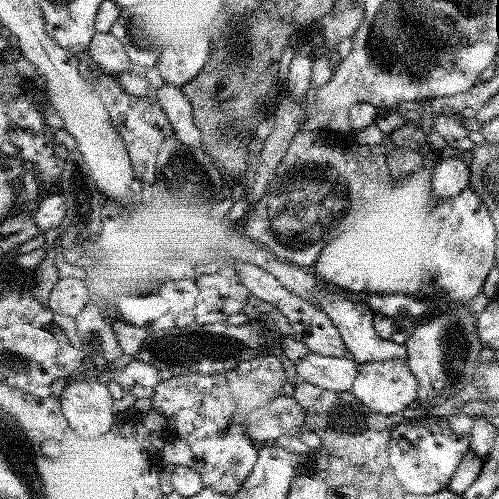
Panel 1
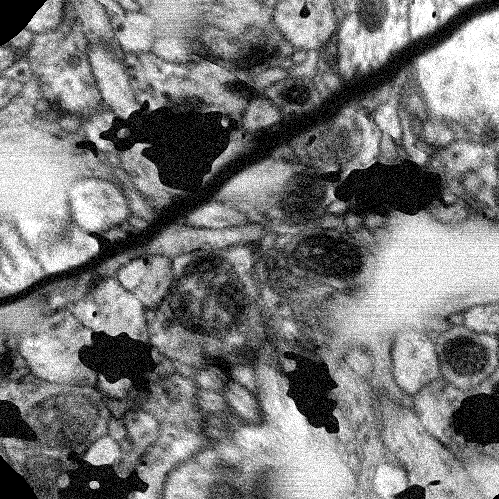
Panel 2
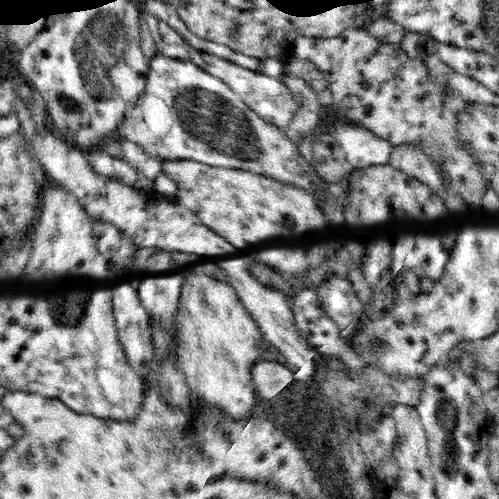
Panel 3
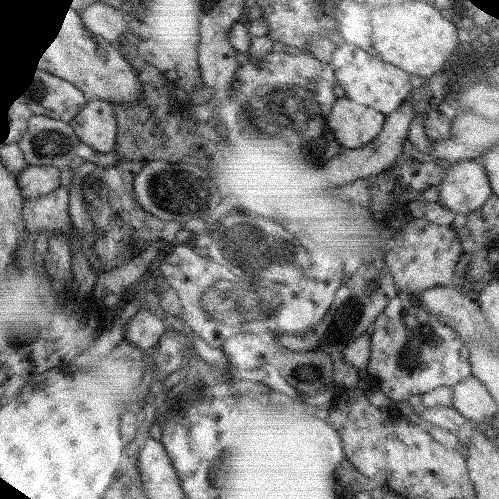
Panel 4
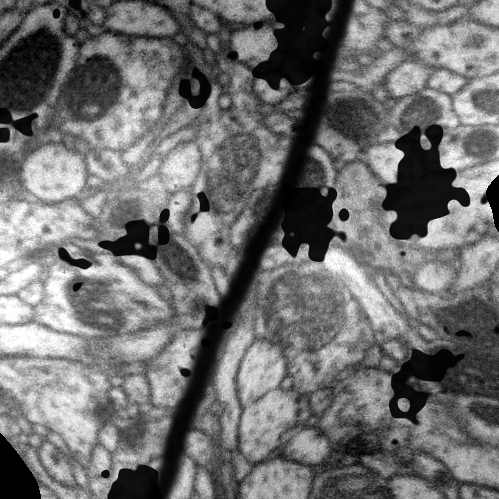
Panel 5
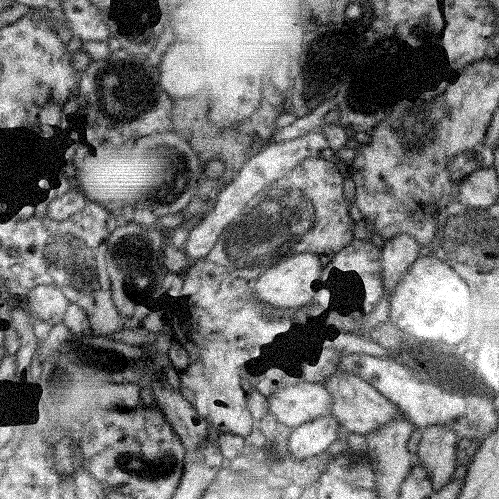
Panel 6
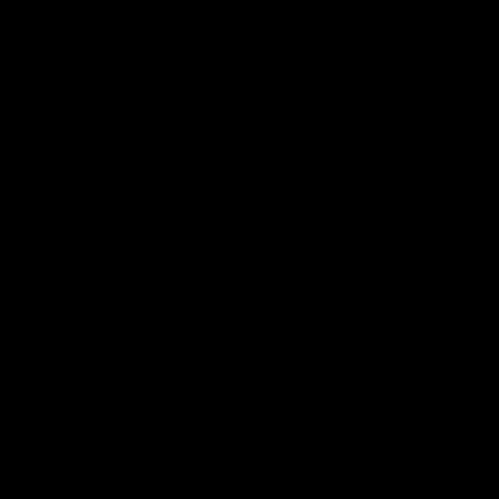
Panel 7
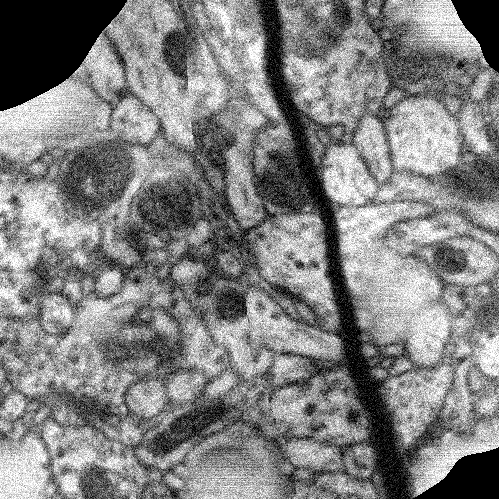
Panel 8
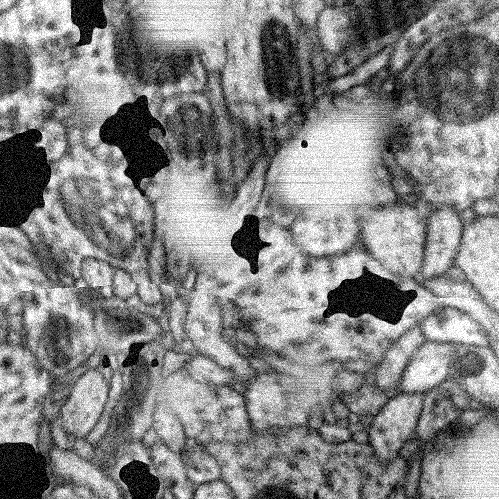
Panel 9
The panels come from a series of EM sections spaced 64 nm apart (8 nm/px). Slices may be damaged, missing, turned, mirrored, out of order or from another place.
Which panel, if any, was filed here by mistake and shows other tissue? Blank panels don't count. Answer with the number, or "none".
3

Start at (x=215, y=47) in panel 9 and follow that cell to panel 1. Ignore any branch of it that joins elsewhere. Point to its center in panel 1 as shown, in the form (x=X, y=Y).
(x=185, y=56)

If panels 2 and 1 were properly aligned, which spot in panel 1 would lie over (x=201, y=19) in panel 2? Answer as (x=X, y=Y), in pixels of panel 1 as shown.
(x=140, y=460)

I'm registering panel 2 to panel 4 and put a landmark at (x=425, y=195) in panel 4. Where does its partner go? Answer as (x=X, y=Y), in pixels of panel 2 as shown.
(x=137, y=223)

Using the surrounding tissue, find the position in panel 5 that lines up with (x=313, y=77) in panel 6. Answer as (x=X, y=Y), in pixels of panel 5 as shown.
(x=447, y=314)

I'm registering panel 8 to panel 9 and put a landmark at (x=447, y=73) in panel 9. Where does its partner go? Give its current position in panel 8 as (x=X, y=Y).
(x=294, y=24)

